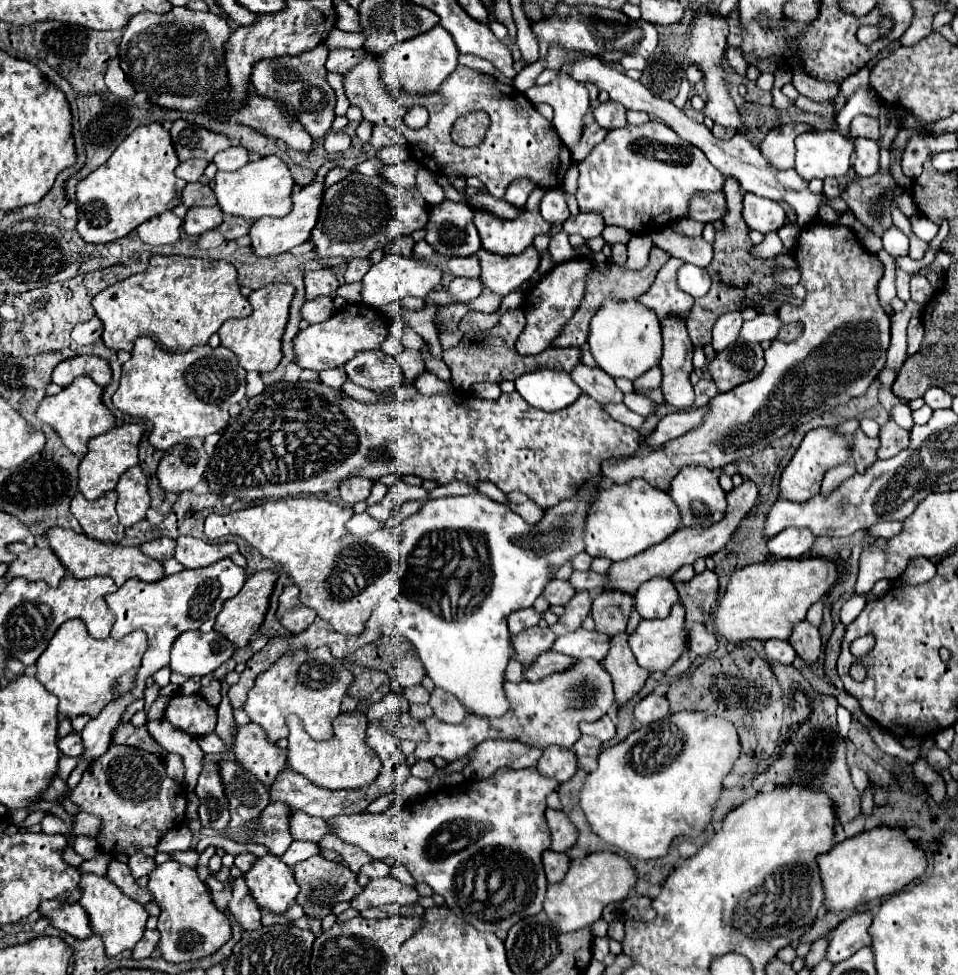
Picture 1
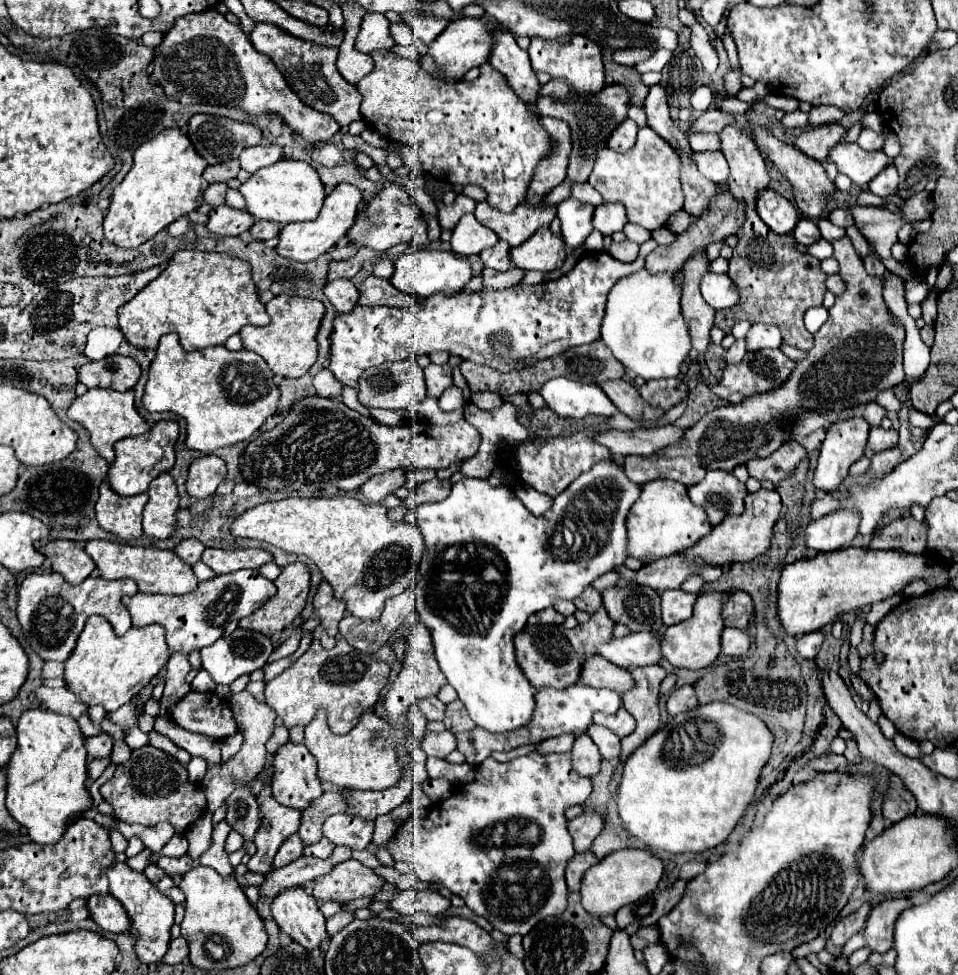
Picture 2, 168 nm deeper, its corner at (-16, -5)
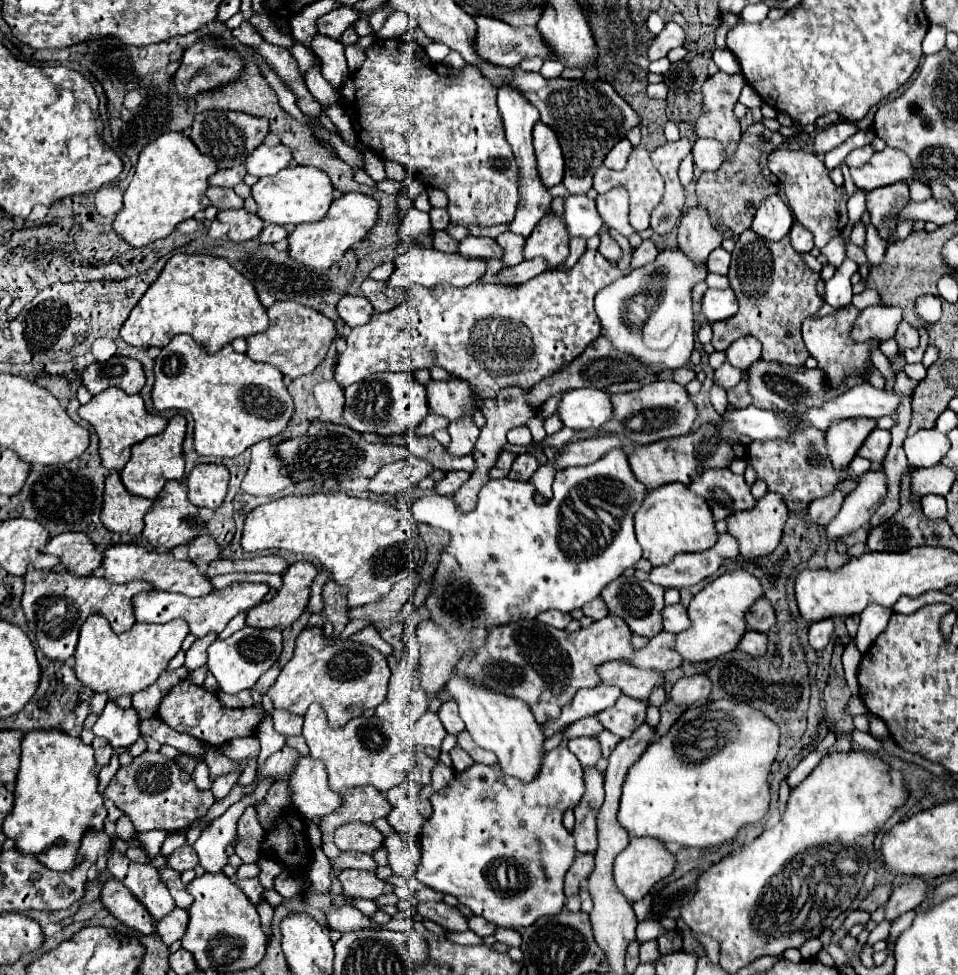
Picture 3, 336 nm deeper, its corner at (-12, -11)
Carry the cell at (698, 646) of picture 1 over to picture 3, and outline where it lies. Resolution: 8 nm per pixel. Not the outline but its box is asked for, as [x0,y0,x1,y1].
[738,632,768,656]

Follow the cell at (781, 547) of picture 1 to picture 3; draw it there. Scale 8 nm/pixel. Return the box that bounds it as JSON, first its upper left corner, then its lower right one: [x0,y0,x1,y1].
[824,466,888,538]

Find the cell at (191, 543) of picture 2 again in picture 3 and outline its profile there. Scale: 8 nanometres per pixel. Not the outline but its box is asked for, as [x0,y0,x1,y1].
[188,534,220,568]

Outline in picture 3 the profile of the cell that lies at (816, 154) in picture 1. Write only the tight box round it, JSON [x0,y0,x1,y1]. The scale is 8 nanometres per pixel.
[850,148,918,190]

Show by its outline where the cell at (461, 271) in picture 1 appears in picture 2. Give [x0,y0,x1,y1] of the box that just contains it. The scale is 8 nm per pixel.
[480,242,510,272]

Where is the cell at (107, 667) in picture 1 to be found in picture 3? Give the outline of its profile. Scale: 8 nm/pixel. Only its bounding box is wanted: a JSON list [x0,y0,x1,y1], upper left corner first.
[76,614,188,700]

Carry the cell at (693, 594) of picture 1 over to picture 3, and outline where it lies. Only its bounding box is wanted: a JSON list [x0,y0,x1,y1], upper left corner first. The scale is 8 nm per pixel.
[746,598,776,632]

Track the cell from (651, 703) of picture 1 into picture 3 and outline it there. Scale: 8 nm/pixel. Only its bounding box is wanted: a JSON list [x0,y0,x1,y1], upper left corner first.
[670,674,712,706]

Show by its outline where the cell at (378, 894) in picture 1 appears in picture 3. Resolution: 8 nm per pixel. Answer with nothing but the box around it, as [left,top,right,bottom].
[418,902,468,932]

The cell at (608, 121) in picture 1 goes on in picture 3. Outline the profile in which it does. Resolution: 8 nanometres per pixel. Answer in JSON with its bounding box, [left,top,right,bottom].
[604,140,632,170]

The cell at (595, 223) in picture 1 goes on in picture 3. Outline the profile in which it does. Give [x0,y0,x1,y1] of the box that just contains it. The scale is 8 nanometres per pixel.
[596,186,634,236]

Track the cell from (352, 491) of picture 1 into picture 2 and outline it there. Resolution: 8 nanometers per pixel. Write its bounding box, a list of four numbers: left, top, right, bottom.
[360,470,406,504]

